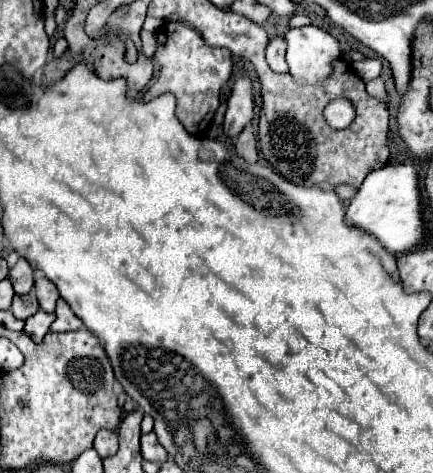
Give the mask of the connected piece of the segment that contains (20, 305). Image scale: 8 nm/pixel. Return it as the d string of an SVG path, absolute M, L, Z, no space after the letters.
M30 291L26 295L14 295L14 301L12 301L10 309L18 319L28 319L30 315L34 315L40 309L40 305L38 305L38 299L36 299L34 291Z

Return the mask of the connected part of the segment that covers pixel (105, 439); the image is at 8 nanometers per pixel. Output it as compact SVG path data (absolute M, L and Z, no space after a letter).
M108 429L98 431L98 435L94 439L94 449L98 451L100 457L114 455L118 451L118 433L116 431L108 431Z

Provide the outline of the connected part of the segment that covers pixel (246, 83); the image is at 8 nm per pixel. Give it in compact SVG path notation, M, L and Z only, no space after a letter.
M240 73L234 81L232 95L228 99L228 109L224 117L224 133L232 139L252 121L254 115L254 97L252 97L252 79L248 73Z

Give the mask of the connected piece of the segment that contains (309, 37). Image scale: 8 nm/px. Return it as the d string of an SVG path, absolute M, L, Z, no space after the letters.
M314 25L288 29L284 41L288 45L286 63L290 75L302 83L318 83L326 79L326 75L330 75L330 63L340 57L338 41Z

